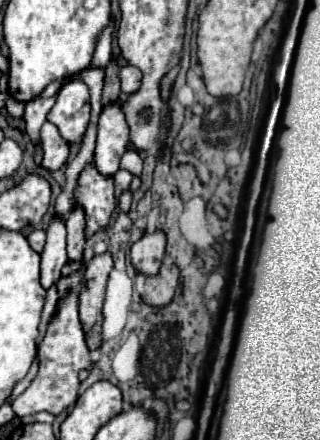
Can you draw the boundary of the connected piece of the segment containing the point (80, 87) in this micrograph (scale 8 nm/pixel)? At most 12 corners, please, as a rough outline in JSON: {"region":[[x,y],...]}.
{"region":[[84,81],[62,87],[48,121],[68,143],[82,141],[90,119]]}

